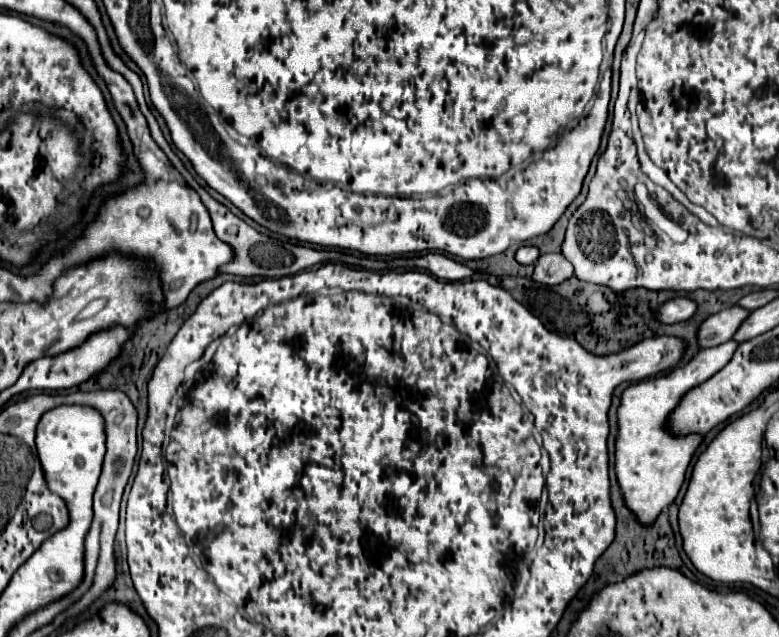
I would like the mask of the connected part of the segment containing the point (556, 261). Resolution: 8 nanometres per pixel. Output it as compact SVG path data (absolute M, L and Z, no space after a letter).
M546 253L536 261L532 281L552 287L552 285L564 283L572 275L574 275L574 269L562 253Z

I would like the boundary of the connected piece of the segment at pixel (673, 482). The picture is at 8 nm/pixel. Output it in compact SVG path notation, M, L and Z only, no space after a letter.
M726 341L718 347L698 351L688 363L674 367L670 373L634 383L624 389L618 407L618 435L616 435L616 479L624 505L634 513L642 525L652 525L664 507L672 505L684 483L688 463L700 445L700 435L676 437L666 431L666 419L680 403L682 395L692 387L708 381L718 373L734 355L736 341Z

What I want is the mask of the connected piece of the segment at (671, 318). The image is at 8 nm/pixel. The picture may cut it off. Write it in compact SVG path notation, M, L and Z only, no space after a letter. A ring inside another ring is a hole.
M676 297L676 299L670 299L664 305L660 305L660 309L656 311L656 319L664 325L680 323L680 321L690 319L694 315L694 311L696 311L694 301L684 299L684 297Z

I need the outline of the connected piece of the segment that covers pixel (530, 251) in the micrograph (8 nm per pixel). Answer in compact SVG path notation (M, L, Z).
M520 247L514 255L514 259L520 263L520 265L532 265L536 259L538 259L538 249L536 247Z

